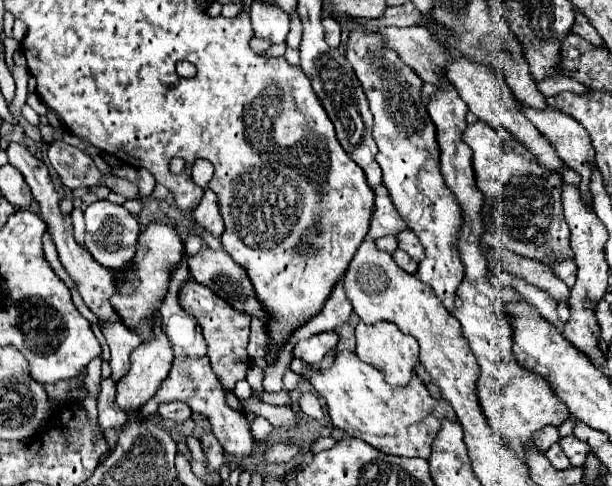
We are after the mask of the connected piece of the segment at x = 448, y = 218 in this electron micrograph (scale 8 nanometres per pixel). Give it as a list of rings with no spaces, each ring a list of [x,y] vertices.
[[[360,31],[350,35],[346,59],[352,63],[374,115],[374,141],[378,145],[376,161],[382,167],[384,187],[388,189],[396,211],[424,247],[424,259],[420,261],[416,277],[434,289],[446,309],[452,309],[456,287],[464,279],[464,265],[460,251],[456,251],[460,207],[456,207],[456,199],[452,199],[452,193],[444,187],[444,177],[440,175],[436,127],[432,127],[432,119],[428,119],[428,111],[420,99],[424,81],[408,65],[400,63],[396,51],[388,51],[388,47],[380,43],[380,35],[360,35]]]

